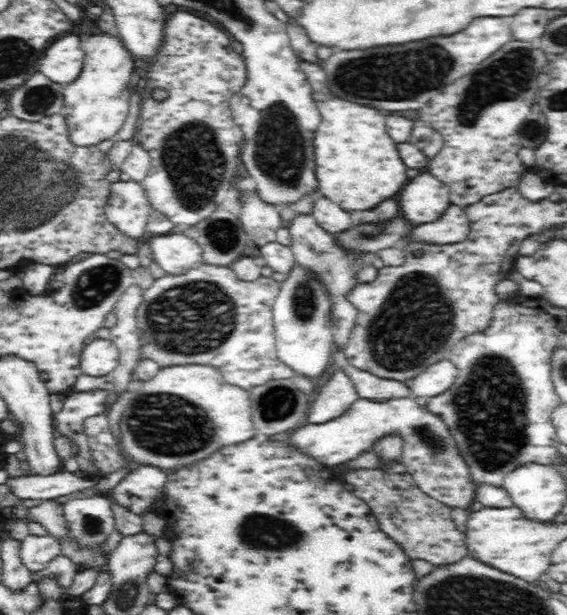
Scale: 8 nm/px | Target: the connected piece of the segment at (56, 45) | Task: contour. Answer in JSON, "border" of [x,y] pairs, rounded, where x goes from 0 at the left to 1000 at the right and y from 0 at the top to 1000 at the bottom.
{"border":[[[132,55],[101,62],[71,94],[69,115],[93,135],[111,140],[129,135],[148,106],[150,86],[141,75],[143,65]]]}

